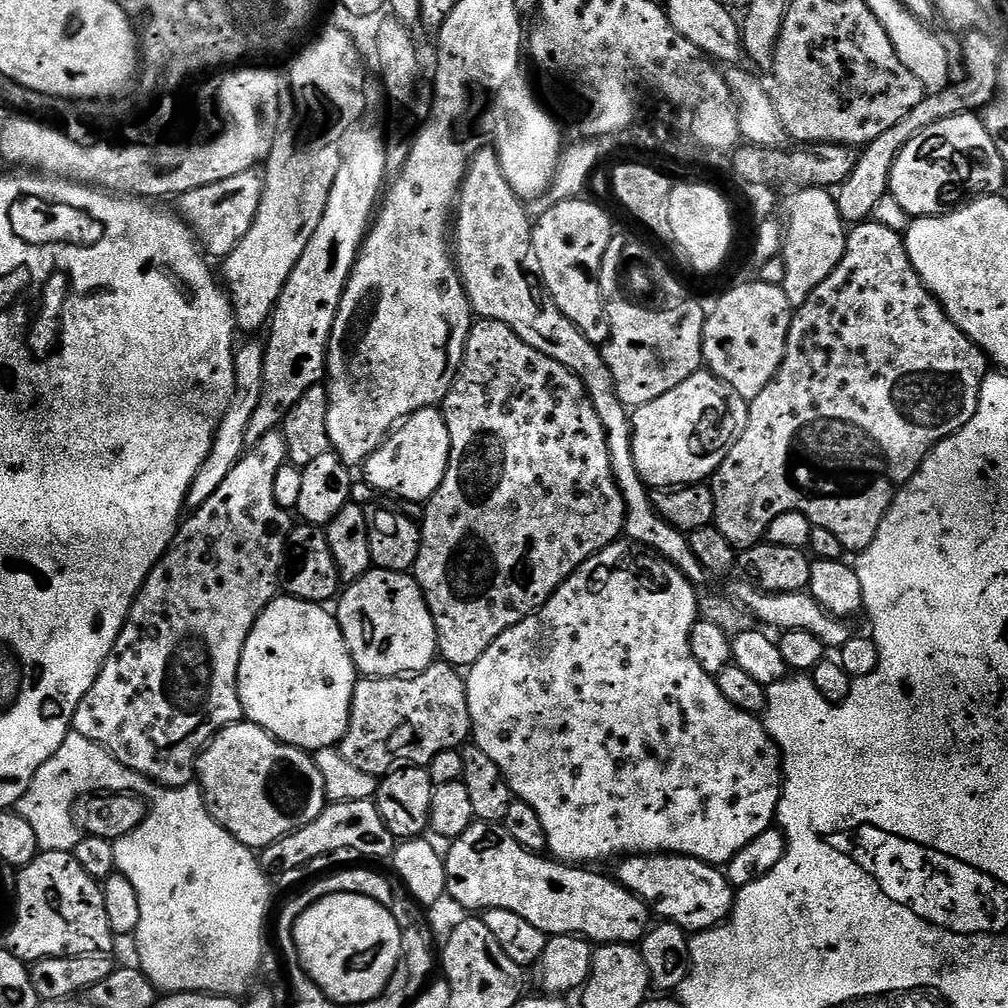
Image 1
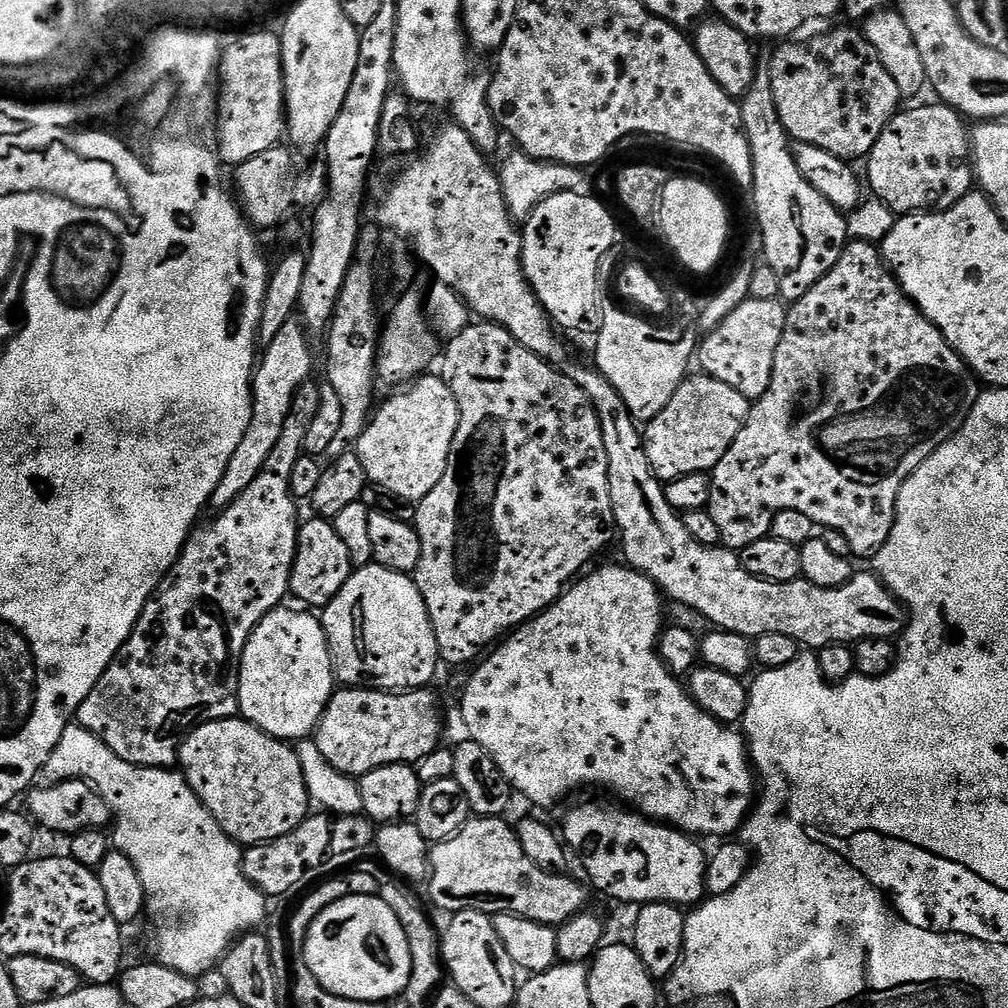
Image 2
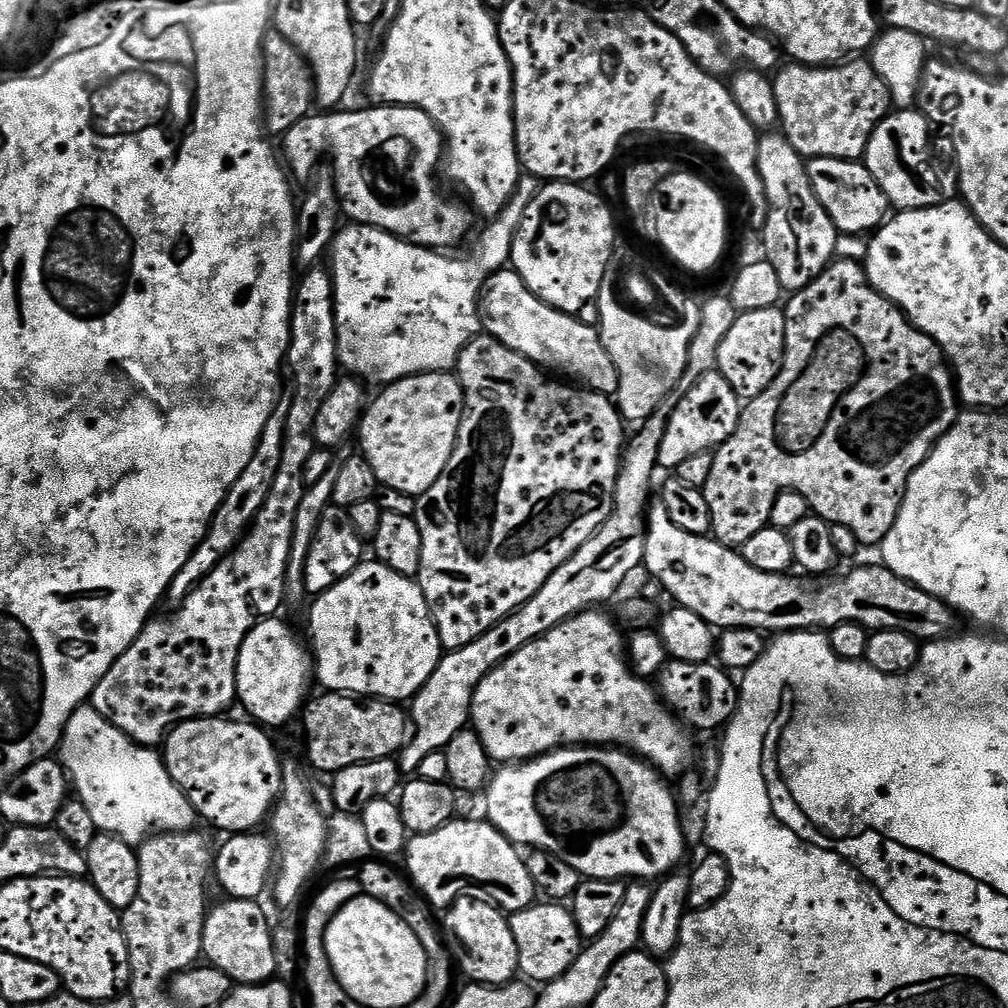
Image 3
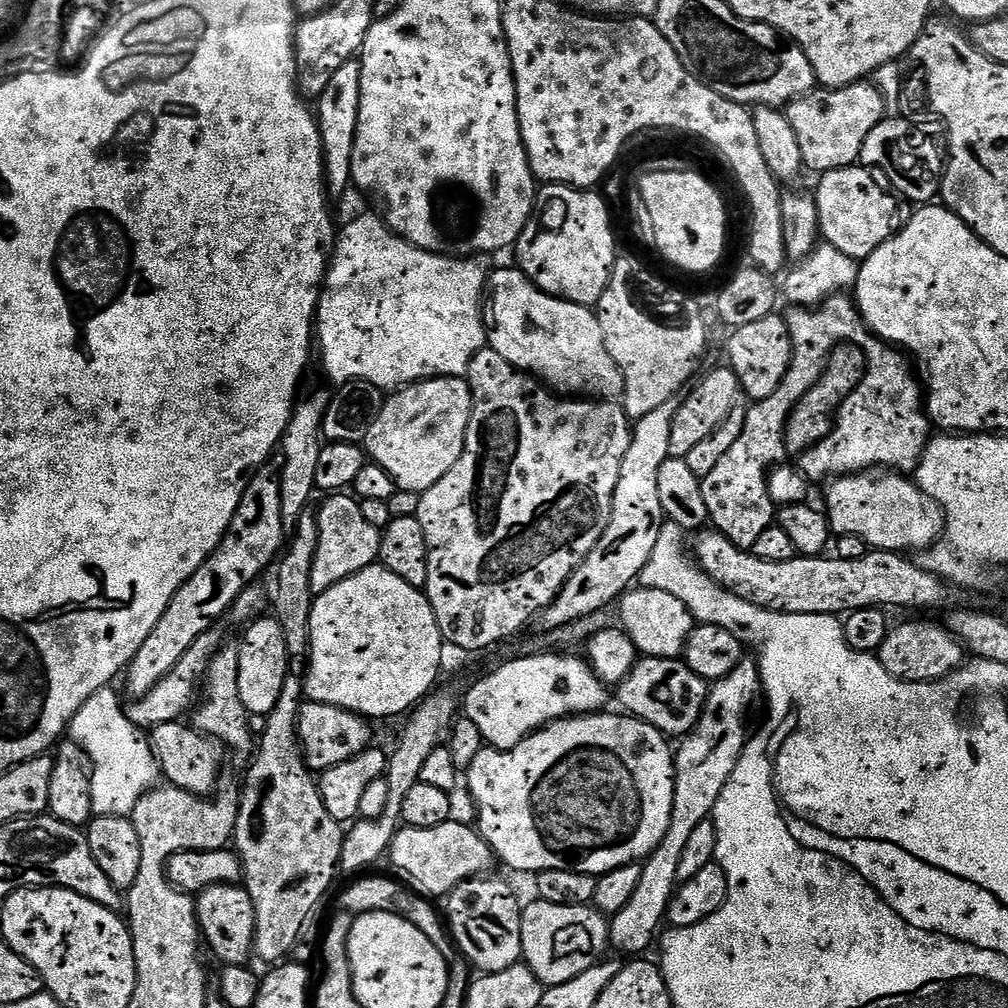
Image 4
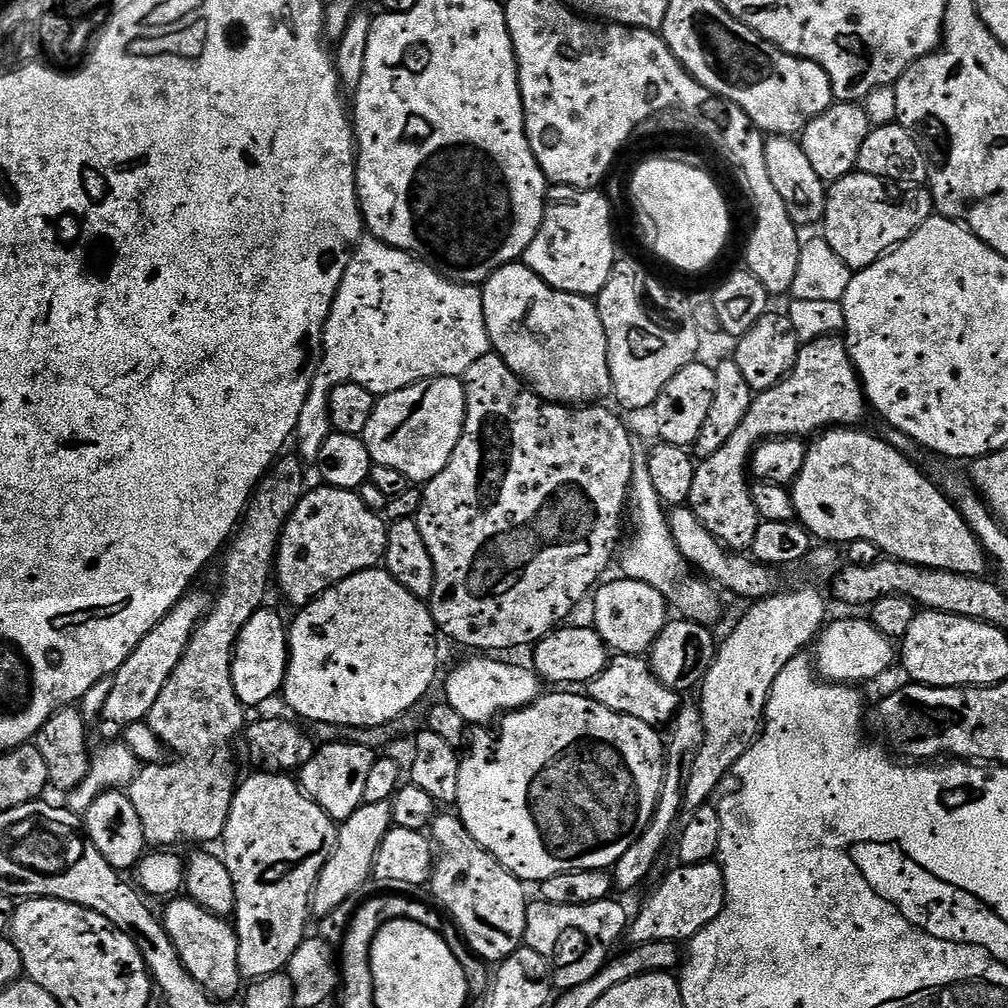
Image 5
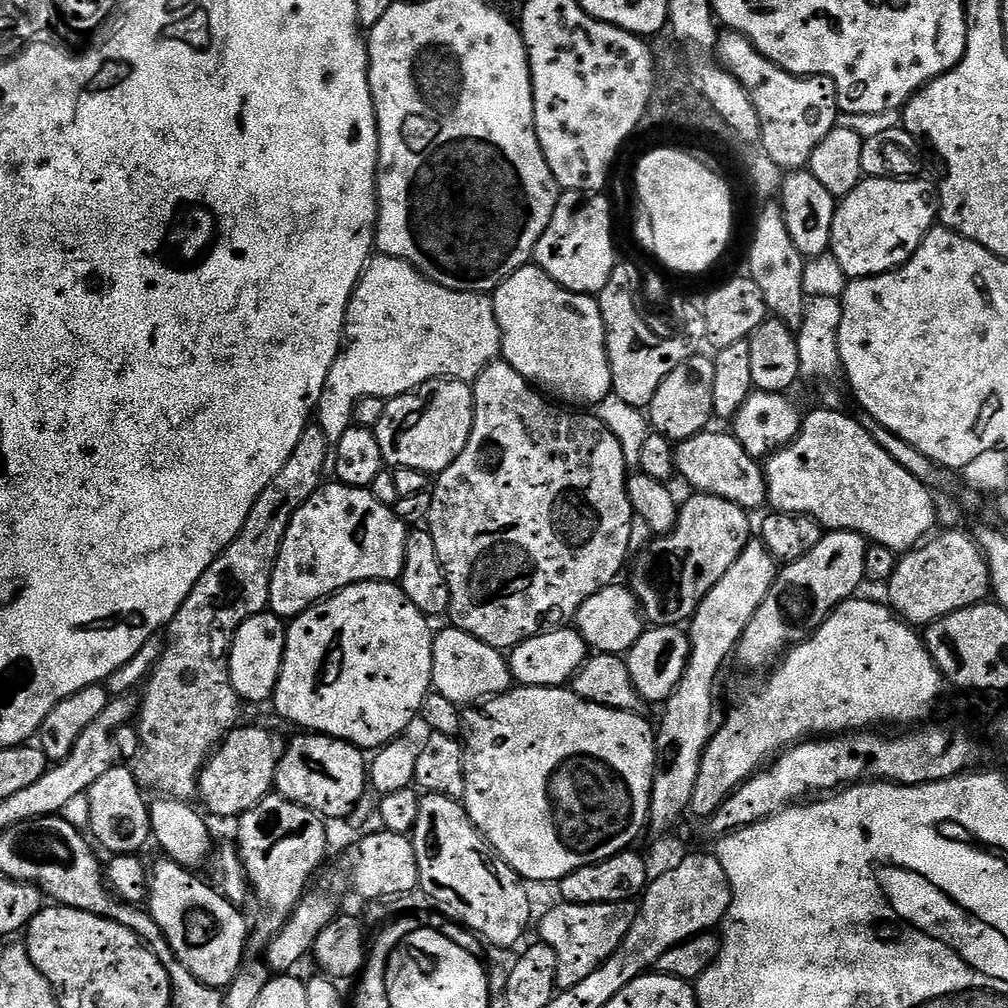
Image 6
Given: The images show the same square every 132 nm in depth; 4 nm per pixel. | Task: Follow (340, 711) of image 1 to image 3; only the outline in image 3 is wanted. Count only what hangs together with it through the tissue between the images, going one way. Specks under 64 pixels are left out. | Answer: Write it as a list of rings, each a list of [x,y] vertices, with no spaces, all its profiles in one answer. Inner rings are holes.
[[[264,618],[261,619],[257,624],[254,625],[252,629],[248,632],[248,637],[242,642],[242,650],[240,651],[240,657],[238,658],[238,670],[236,671],[236,694],[239,700],[239,703],[242,705],[244,703],[244,708],[249,712],[251,719],[255,723],[261,726],[269,726],[268,724],[284,724],[287,720],[297,719],[298,713],[305,707],[306,697],[309,695],[308,692],[308,683],[313,683],[314,680],[314,660],[310,655],[309,649],[304,648],[300,645],[300,640],[287,628],[286,625],[280,621],[280,618]]]

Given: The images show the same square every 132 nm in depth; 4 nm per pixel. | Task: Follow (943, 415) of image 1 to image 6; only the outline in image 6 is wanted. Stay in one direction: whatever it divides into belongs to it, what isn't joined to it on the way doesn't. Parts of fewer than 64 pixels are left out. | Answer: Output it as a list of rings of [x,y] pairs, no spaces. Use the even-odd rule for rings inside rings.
[[[696,492],[685,504],[683,501],[679,505],[679,510],[675,528],[668,535],[645,543],[637,551],[641,551],[637,556],[635,553],[630,564],[630,572],[632,568],[630,587],[636,594],[636,601],[640,603],[645,621],[657,628],[675,628],[691,621],[702,598],[706,598],[706,594],[714,590],[715,584],[722,579],[722,574],[726,574],[726,570],[734,566],[738,554],[746,550],[748,541],[754,536],[754,520],[752,524],[751,518],[748,517],[751,516],[749,509],[739,508],[734,502],[726,502],[726,498]]]

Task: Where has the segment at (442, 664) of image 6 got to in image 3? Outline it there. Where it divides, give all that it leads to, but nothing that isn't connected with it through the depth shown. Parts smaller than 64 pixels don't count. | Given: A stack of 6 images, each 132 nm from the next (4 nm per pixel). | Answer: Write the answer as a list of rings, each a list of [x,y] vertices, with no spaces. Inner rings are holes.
[[[589,610],[580,612],[578,615],[569,618],[569,620],[563,620],[561,624],[554,626],[554,630],[550,630],[546,635],[539,636],[534,642],[522,646],[522,650],[510,654],[510,658],[503,660],[490,674],[486,674],[486,678],[482,678],[472,703],[470,724],[478,734],[478,738],[482,742],[484,749],[487,750],[489,757],[493,761],[504,760],[500,762],[527,762],[536,759],[538,756],[544,756],[548,752],[554,752],[557,748],[569,746],[615,746],[639,756],[642,760],[647,760],[665,778],[671,778],[671,776],[676,775],[676,777],[679,777],[685,771],[683,768],[688,764],[687,734],[689,735],[689,733],[686,731],[685,725],[673,715],[668,705],[660,699],[657,689],[653,685],[651,688],[648,685],[651,683],[645,677],[638,676],[632,671],[627,659],[624,657],[625,652],[626,636],[616,620],[609,613],[607,616],[604,610]]]

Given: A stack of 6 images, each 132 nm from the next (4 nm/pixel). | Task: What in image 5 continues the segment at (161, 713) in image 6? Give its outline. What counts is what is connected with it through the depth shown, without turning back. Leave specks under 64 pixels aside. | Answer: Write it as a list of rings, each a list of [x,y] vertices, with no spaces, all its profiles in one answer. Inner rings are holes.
[[[281,455],[274,467],[265,472],[263,480],[256,485],[242,523],[223,553],[224,573],[220,576],[220,593],[215,593],[212,611],[196,627],[196,633],[186,646],[186,654],[182,654],[178,666],[174,666],[170,682],[162,686],[162,694],[158,694],[158,702],[154,702],[148,715],[146,723],[150,730],[154,730],[169,753],[176,755],[169,764],[144,764],[126,788],[130,802],[134,802],[134,810],[138,810],[145,845],[153,849],[168,850],[176,846],[172,844],[180,844],[183,840],[188,844],[196,844],[192,846],[208,846],[211,840],[219,841],[226,830],[226,818],[230,818],[230,806],[238,787],[236,764],[232,761],[232,739],[240,731],[241,735],[246,728],[246,709],[234,690],[232,654],[236,650],[236,639],[242,634],[246,622],[250,622],[252,615],[265,607],[268,580],[270,584],[274,576],[274,557],[280,547],[280,534],[306,491],[305,465],[295,455],[288,455]]]

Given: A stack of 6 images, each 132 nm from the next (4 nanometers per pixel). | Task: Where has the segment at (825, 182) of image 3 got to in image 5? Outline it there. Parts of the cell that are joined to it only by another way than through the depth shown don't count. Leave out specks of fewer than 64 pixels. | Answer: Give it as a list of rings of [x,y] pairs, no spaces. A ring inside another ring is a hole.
[[[859,170],[831,181],[826,198],[826,210],[822,221],[822,235],[834,254],[846,262],[846,266],[859,270],[878,262],[897,248],[926,218],[912,204],[895,204],[888,193],[889,185],[876,176]]]

